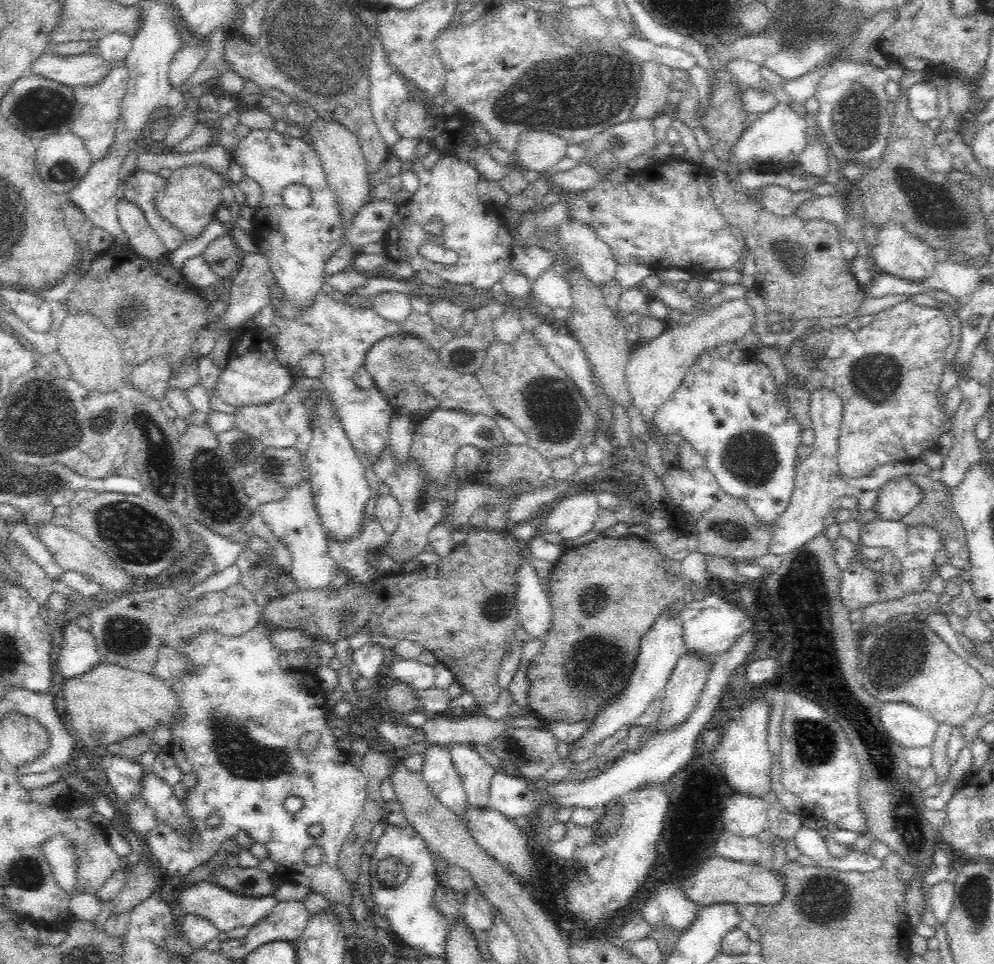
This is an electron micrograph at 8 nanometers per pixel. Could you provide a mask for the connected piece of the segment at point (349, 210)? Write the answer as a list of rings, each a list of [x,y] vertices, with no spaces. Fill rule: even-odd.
[[[320,118],[306,127],[305,130],[312,134],[312,146],[318,153],[324,175],[326,175],[326,183],[336,195],[342,227],[348,228],[353,223],[355,216],[362,208],[365,208],[369,188],[368,171],[366,170],[358,139],[356,139],[356,135],[348,132],[348,129],[342,127],[342,125],[326,122]]]

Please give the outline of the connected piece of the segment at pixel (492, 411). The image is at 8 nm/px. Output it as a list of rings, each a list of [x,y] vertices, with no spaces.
[[[396,332],[392,336],[384,336],[376,341],[365,354],[363,367],[370,373],[374,387],[382,393],[384,399],[392,407],[394,414],[407,416],[416,423],[418,428],[422,424],[421,420],[434,411],[452,411],[458,413],[468,413],[469,415],[484,415],[490,419],[498,416],[496,408],[492,404],[488,393],[482,388],[475,375],[470,373],[456,372],[446,368],[439,357],[439,350],[432,349],[425,339],[414,332]]]

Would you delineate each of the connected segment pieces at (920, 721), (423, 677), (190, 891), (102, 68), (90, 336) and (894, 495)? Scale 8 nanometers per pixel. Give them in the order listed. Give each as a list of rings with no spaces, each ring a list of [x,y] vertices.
[[[884,702],[879,710],[882,727],[902,748],[930,747],[938,723],[924,709],[904,702]]]
[[[396,659],[391,664],[391,676],[394,676],[396,682],[409,684],[415,691],[416,690],[426,690],[426,688],[432,688],[434,686],[435,680],[435,672],[434,666],[426,665],[424,663],[420,663],[420,661],[416,660],[402,660]]]
[[[204,881],[182,889],[179,896],[179,902],[180,908],[184,913],[208,920],[219,930],[219,933],[228,933],[231,930],[244,926],[252,929],[256,924],[260,924],[264,918],[267,918],[278,904],[275,896],[260,898],[246,897],[234,894],[232,891],[220,887],[211,881]]]
[[[47,51],[32,65],[32,72],[75,89],[102,82],[112,67],[111,62],[95,51],[74,56],[58,56]]]
[[[90,313],[67,314],[58,328],[57,335],[58,350],[68,364],[72,380],[100,394],[117,391],[116,386],[124,378],[122,349],[110,329],[104,327],[98,317]]]
[[[904,477],[886,483],[875,505],[880,518],[901,520],[924,500],[924,493],[914,481]]]

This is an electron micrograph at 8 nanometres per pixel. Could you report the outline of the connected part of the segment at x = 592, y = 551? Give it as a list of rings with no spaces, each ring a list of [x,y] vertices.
[[[627,533],[624,536],[608,536],[604,534],[584,545],[570,547],[560,556],[553,565],[552,578],[548,584],[544,585],[544,591],[548,594],[549,603],[552,605],[552,626],[548,631],[547,637],[543,640],[539,653],[533,656],[527,671],[530,683],[527,691],[529,697],[526,707],[533,711],[533,714],[535,714],[540,722],[548,722],[550,724],[562,721],[566,723],[586,719],[588,724],[590,724],[596,719],[596,712],[598,712],[602,704],[606,704],[610,696],[618,694],[628,684],[628,678],[630,678],[632,668],[634,668],[641,638],[650,630],[650,627],[656,622],[659,614],[662,614],[674,602],[678,602],[678,600],[684,601],[688,597],[688,587],[686,586],[685,578],[681,575],[676,575],[674,576],[676,580],[672,580],[672,576],[664,570],[664,566],[666,566],[665,556],[650,540],[634,533]]]

